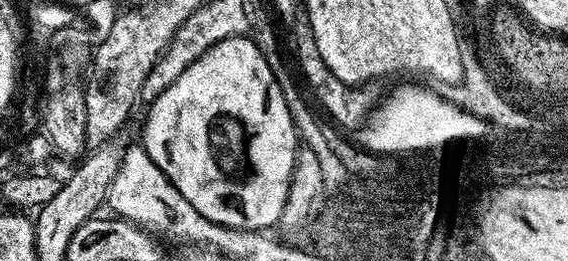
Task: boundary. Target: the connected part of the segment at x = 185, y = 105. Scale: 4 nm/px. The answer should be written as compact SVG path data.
M250 36L225 39L221 43L209 47L209 51L205 51L205 55L201 55L201 59L189 63L189 67L185 67L185 71L181 71L177 83L165 87L165 91L161 91L161 95L150 102L148 109L151 110L147 113L147 122L143 125L143 138L141 138L144 151L149 155L149 159L153 159L153 163L157 163L157 167L161 167L161 171L171 180L173 187L177 187L177 191L181 191L181 195L185 195L185 199L189 199L189 203L193 203L193 207L197 207L197 211L201 211L201 215L205 215L205 219L230 229L267 231L278 226L279 216L285 207L285 199L289 195L291 176L295 174L295 162L299 159L301 138L290 117L281 88L278 87L269 65L258 47L251 41Z

